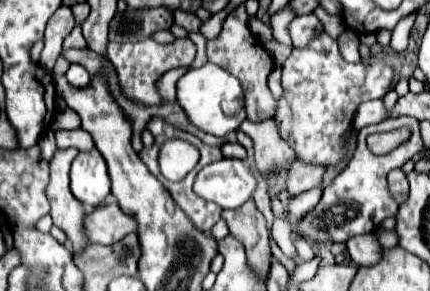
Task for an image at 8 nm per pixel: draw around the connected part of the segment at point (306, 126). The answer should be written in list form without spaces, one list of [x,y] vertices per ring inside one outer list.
[[[322,31],[306,47],[294,47],[282,67],[284,93],[274,113],[282,139],[294,149],[300,161],[336,167],[348,155],[348,137],[358,105],[370,99],[382,99],[390,91],[394,75],[394,67],[384,59],[372,63],[344,61],[336,39]]]

